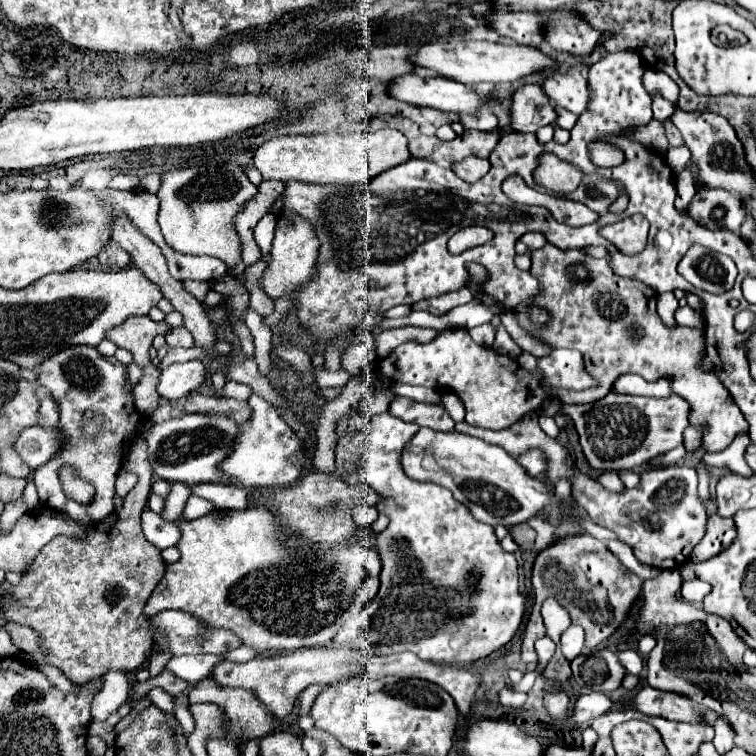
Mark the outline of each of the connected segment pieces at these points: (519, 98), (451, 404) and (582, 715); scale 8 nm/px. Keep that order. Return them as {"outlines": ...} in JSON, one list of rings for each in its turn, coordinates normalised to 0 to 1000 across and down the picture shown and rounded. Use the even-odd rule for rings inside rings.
{"outlines":[[[[692,114],[679,124],[676,169],[680,175],[708,176],[721,164],[731,164],[737,148],[731,135],[718,127],[716,114]]],[[[583,516],[583,528],[586,537],[597,548],[597,553],[602,558],[610,558],[612,550],[615,550],[615,540],[611,530],[607,526],[607,521],[602,516]]],[[[779,915],[763,923],[761,929],[761,944],[753,950],[755,958],[771,958],[779,955],[782,950],[790,950],[811,937],[811,926],[803,918],[795,915]]]]}

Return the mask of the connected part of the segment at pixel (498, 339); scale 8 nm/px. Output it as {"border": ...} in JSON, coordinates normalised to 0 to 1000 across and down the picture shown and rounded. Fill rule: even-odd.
{"border":[[[665,429],[657,431],[657,439],[655,439],[655,463],[663,466],[663,468],[673,468],[676,474],[684,474],[689,468],[689,460],[679,452],[679,447],[671,442],[671,437],[665,434]]]}

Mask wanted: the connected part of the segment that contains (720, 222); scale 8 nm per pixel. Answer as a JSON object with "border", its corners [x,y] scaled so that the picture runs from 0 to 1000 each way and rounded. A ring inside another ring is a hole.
{"border":[[[927,249],[914,265],[909,283],[938,304],[962,302],[975,307],[985,291],[980,262],[956,249]]]}

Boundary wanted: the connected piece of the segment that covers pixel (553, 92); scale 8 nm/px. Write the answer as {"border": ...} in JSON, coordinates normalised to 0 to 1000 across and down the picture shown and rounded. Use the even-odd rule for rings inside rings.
{"border":[[[761,87],[724,101],[718,119],[737,140],[758,151],[771,151],[776,146],[776,138],[779,138],[776,106],[769,98],[769,93]]]}

